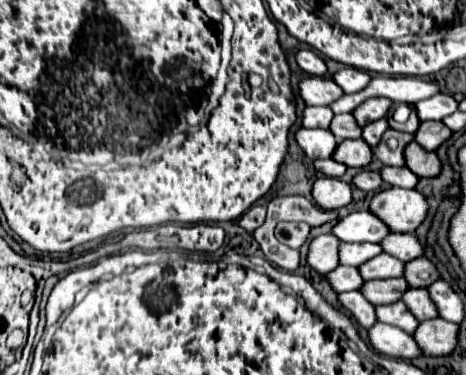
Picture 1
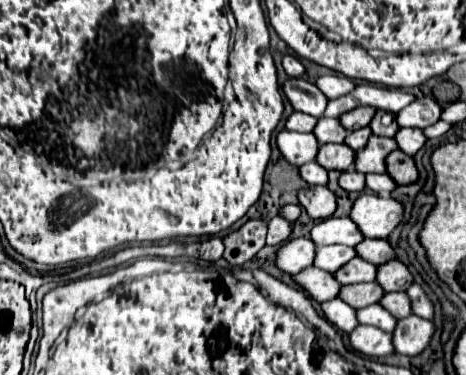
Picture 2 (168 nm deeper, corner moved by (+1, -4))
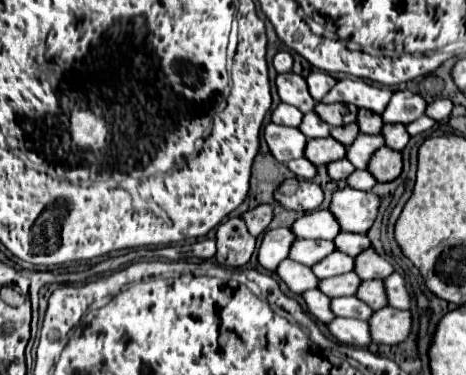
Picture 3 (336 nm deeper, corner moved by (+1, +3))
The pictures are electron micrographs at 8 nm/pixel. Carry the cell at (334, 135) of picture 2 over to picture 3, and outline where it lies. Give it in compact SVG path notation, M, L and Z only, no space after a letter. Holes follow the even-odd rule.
M307 113L307 115L303 117L303 123L299 125L299 129L301 129L301 133L303 133L307 139L331 135L331 127L329 127L317 113Z

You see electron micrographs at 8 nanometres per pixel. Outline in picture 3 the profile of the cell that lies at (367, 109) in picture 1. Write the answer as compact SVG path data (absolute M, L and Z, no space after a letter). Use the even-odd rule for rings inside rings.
M317 103L315 113L327 121L331 127L337 125L347 125L357 121L357 107L355 105L347 105L347 103L333 103L333 105L325 105L325 103Z

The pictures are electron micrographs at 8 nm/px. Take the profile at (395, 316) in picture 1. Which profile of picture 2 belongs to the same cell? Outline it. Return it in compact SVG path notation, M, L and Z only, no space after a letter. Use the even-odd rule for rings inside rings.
M379 304L359 308L357 320L359 320L359 324L371 324L371 326L377 326L385 332L391 332L391 328L395 328L395 318L389 312L385 312L383 308L379 308Z

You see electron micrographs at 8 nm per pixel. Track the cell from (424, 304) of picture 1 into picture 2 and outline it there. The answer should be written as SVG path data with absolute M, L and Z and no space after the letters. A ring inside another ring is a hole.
M387 292L387 294L381 296L379 304L381 304L387 312L391 312L391 316L397 318L397 320L411 314L411 304L409 304L405 292Z

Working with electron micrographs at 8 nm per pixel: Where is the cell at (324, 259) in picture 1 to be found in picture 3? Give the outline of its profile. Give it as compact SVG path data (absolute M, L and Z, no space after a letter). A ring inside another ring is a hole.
M271 229L265 233L261 249L259 249L259 263L265 269L275 271L279 267L279 261L287 259L287 253L291 249L291 241L297 237L291 233L291 229Z

